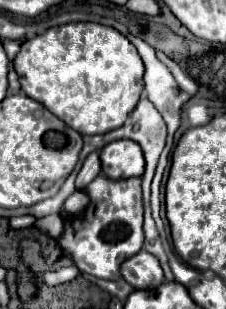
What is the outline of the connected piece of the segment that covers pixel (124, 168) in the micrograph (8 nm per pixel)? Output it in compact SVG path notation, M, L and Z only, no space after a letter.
M115 140L101 150L101 172L111 180L143 176L143 170L143 152L133 140Z

